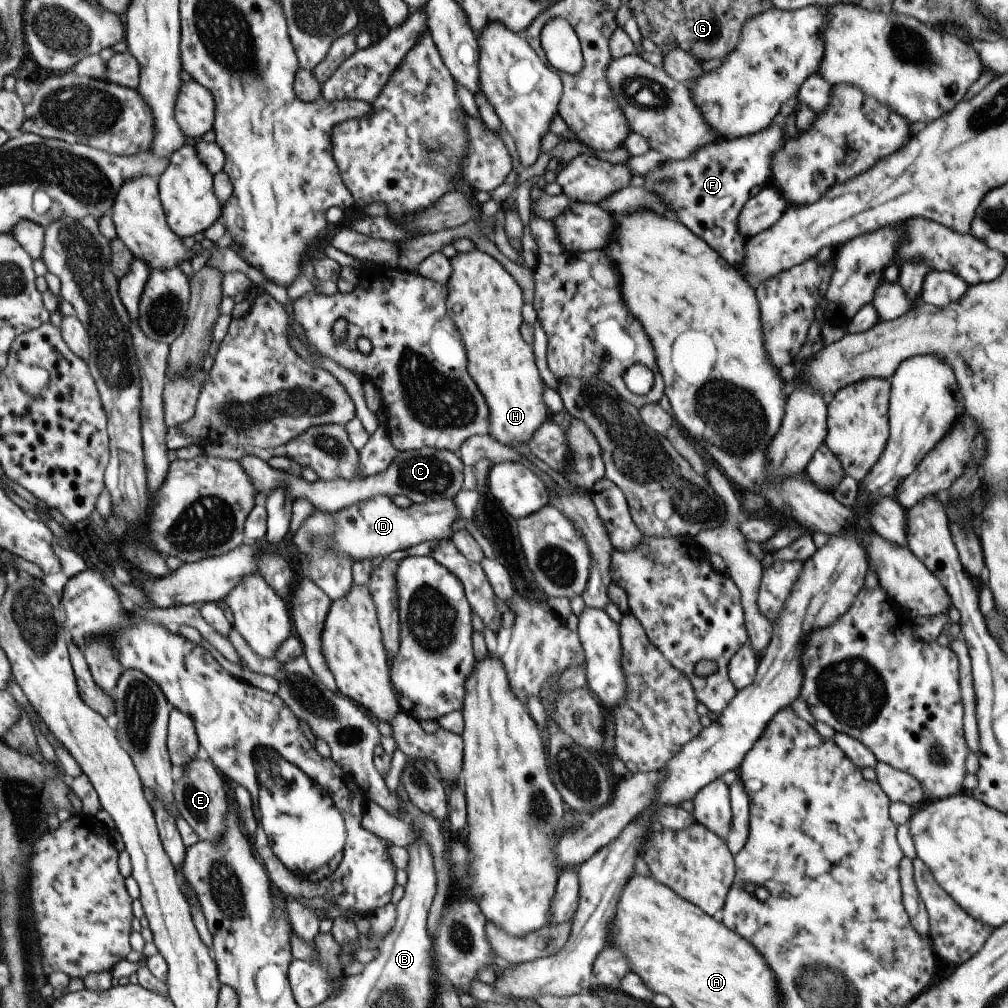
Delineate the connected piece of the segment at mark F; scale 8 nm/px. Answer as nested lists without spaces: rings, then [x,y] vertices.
[[[773,124],[773,126],[768,126],[762,131],[746,137],[719,138],[718,141],[699,147],[684,159],[665,158],[659,168],[648,171],[642,176],[644,189],[659,199],[664,208],[670,211],[679,222],[683,223],[687,230],[703,239],[703,242],[710,245],[715,252],[718,252],[718,255],[727,264],[738,270],[743,260],[745,238],[737,232],[736,216],[750,197],[750,188],[769,184],[772,168],[771,156],[782,145],[783,136],[785,136],[782,130],[783,126]]]

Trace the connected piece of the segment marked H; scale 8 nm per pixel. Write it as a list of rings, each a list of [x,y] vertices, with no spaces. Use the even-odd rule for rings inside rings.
[[[477,248],[467,252],[457,251],[448,261],[451,272],[445,284],[447,316],[459,331],[466,352],[466,371],[485,399],[488,408],[488,435],[505,446],[526,443],[535,428],[547,420],[549,410],[541,398],[544,382],[539,376],[532,348],[523,342],[520,335],[521,309],[524,305],[521,289],[492,255]]]

